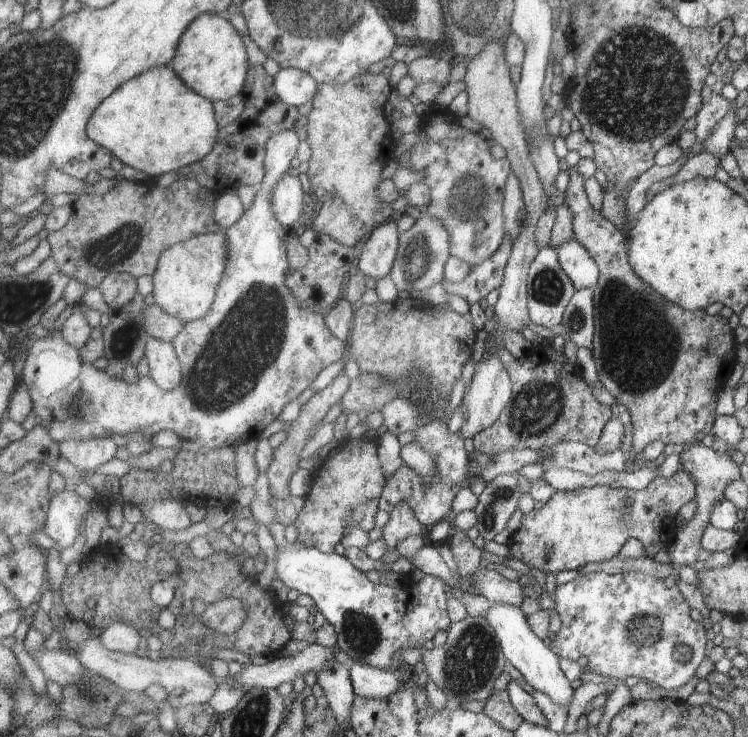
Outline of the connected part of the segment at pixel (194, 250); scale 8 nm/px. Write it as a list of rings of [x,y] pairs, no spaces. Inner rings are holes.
[[[221,229],[218,235],[192,237],[163,252],[154,274],[151,274],[154,304],[160,306],[166,314],[180,318],[185,323],[202,318],[210,311],[215,302],[216,288],[226,268],[226,234],[225,230]]]

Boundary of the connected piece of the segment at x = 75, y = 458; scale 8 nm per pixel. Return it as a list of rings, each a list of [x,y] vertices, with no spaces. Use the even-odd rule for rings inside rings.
[[[90,438],[90,440],[64,440],[59,444],[59,455],[83,473],[94,472],[99,466],[116,456],[113,438]]]

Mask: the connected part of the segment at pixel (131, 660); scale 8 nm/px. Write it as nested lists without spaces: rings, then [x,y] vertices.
[[[99,637],[86,638],[77,644],[77,649],[72,651],[80,662],[92,672],[104,676],[112,684],[126,691],[142,692],[150,684],[160,684],[167,690],[167,700],[175,707],[181,705],[208,703],[213,693],[222,684],[222,678],[213,676],[208,668],[199,662],[188,659],[160,658],[154,662],[148,657],[139,657],[124,652],[110,652],[102,646]]]

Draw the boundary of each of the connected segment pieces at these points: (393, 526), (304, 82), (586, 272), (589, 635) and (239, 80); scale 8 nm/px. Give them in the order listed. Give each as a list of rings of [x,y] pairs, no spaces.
[[[406,502],[394,506],[388,522],[382,528],[388,550],[394,550],[406,536],[422,534],[422,526]]]
[[[280,69],[275,77],[275,91],[286,104],[300,106],[311,102],[317,92],[317,82],[300,69]]]
[[[572,237],[568,242],[560,244],[555,251],[562,270],[576,290],[594,288],[598,282],[599,268],[576,238]]]
[[[630,571],[615,575],[610,575],[605,572],[592,572],[578,575],[571,582],[558,585],[555,589],[554,596],[554,609],[556,609],[558,616],[560,616],[561,628],[558,633],[551,637],[552,642],[550,643],[550,648],[552,648],[552,652],[555,652],[561,659],[572,660],[572,662],[578,662],[580,657],[586,657],[590,672],[594,672],[595,674],[602,674],[602,676],[609,676],[610,678],[616,678],[622,681],[630,678],[630,676],[634,676],[644,682],[658,684],[658,686],[662,686],[666,690],[676,690],[676,688],[684,686],[694,676],[694,670],[702,664],[702,660],[706,656],[706,644],[708,644],[709,638],[706,638],[706,632],[702,628],[703,620],[701,622],[694,622],[690,618],[690,606],[686,604],[686,598],[682,596],[682,592],[678,590],[677,586],[668,588],[664,584],[663,579],[658,579],[641,571]]]
[[[204,14],[194,20],[180,39],[170,67],[184,84],[208,100],[225,101],[243,90],[247,82],[248,54],[238,31],[226,18]]]

